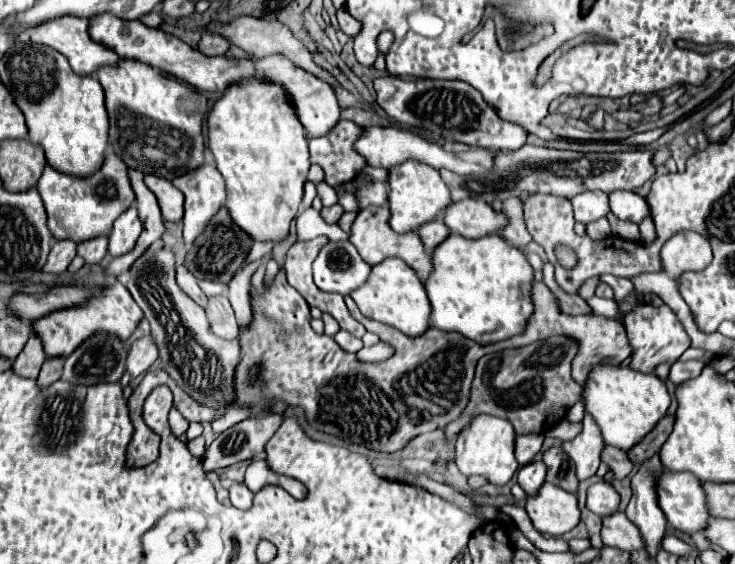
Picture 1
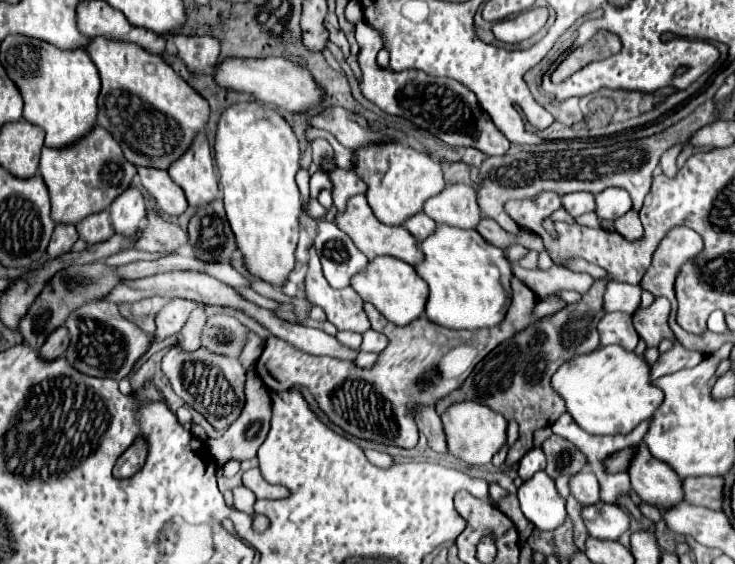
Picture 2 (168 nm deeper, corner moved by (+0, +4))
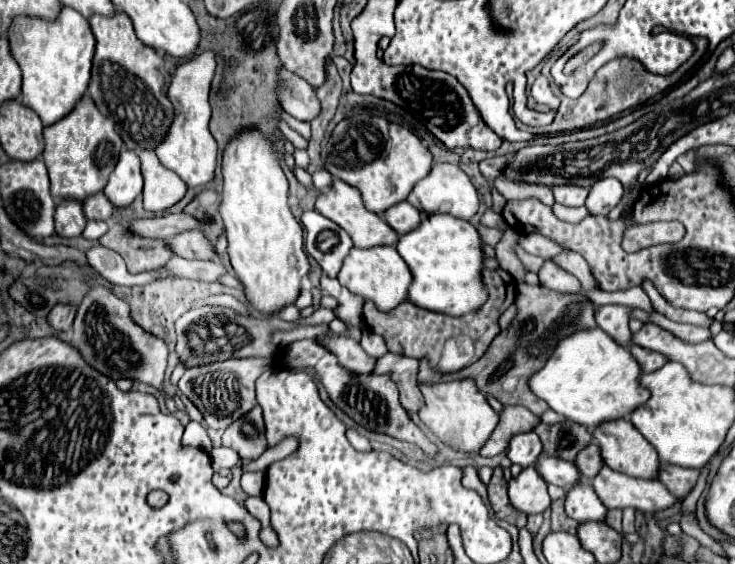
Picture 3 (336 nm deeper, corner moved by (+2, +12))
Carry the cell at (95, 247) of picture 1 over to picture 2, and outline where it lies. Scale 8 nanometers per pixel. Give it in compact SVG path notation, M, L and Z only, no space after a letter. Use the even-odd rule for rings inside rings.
M103 210L103 212L97 212L95 216L87 216L87 220L81 220L77 224L77 232L89 244L97 244L97 242L103 242L103 240L111 238L115 230L111 228L109 212Z

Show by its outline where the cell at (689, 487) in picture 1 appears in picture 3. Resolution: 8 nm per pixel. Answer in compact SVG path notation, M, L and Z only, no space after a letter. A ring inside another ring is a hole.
M613 420L613 424L601 424L593 430L593 438L601 446L605 464L621 474L633 478L657 478L659 458L651 444L633 428L631 420Z

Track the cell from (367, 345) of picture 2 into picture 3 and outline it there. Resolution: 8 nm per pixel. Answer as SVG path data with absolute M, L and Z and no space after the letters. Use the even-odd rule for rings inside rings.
M363 330L361 346L363 346L363 350L365 350L369 356L373 356L373 358L379 358L379 356L383 356L383 354L387 352L387 346L385 346L383 336L379 336L379 334L371 332L371 330Z

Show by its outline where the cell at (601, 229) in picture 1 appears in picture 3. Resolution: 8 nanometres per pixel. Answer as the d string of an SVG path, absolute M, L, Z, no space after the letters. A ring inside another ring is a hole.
M553 204L553 212L559 220L565 220L565 222L581 222L585 216L589 216L589 210L585 206L567 208L567 206L561 206L561 204Z

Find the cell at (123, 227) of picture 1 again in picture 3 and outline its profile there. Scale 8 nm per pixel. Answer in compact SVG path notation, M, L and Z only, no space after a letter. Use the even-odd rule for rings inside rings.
M123 148L117 168L113 170L103 194L115 208L127 208L141 194L141 190L143 190L143 176L139 172L139 156Z

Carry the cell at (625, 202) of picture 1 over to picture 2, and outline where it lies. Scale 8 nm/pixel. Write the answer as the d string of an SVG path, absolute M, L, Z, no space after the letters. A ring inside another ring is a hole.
M605 188L603 192L595 194L595 202L597 216L607 220L617 220L619 216L631 210L631 198L623 188Z

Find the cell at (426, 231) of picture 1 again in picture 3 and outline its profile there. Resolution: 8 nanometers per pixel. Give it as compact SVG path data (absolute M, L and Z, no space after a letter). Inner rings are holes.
M401 202L401 204L395 204L393 208L389 208L385 214L383 214L385 222L391 224L391 228L395 232L399 232L401 236L415 230L419 224L421 224L421 212L417 208L413 208L409 202Z

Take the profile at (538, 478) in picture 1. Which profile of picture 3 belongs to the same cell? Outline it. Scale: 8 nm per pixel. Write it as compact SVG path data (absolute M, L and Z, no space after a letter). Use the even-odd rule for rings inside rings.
M525 432L525 434L517 434L517 436L511 438L507 456L513 464L527 468L527 466L537 464L537 458L539 458L541 452L543 452L543 448L541 448L539 436L535 432Z

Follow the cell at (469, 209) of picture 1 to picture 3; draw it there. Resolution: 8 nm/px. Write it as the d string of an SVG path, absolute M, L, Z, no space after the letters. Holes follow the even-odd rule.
M437 164L433 166L433 172L415 184L413 192L409 194L407 198L409 204L413 204L415 208L421 206L423 212L427 214L451 214L455 218L463 218L463 220L469 220L471 216L477 214L477 208L479 208L479 196L477 196L477 188L473 186L471 178L455 164Z

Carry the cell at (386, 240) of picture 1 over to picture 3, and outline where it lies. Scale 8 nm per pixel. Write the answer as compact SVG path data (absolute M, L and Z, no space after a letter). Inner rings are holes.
M333 180L333 186L317 198L315 208L317 208L317 212L321 212L325 218L337 222L337 224L353 238L353 244L355 244L357 248L395 246L395 244L399 242L399 234L385 222L385 218L381 218L379 214L369 212L369 210L363 206L361 192L357 192L357 188L353 188L353 186L345 184L345 182L341 182L341 180Z

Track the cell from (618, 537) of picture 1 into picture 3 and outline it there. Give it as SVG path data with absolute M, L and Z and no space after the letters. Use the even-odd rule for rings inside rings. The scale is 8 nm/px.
M581 480L573 490L567 492L565 512L569 518L577 522L605 522L609 510L601 500L597 500L597 494L593 492L593 486L589 480Z

